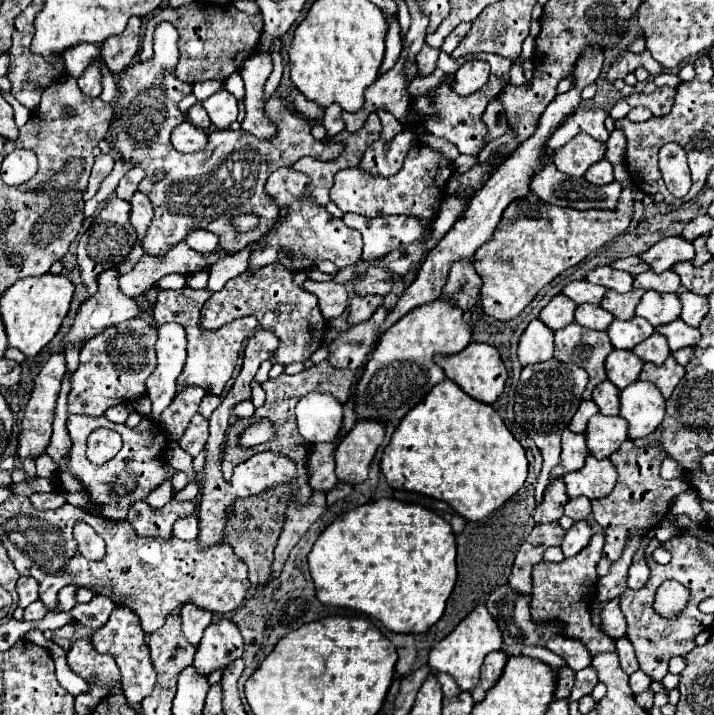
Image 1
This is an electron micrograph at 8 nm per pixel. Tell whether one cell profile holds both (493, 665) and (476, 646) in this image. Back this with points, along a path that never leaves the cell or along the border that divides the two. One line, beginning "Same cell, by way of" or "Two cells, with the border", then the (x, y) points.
Two cells, with the border (470, 691), (472, 691), (480, 681), (481, 667), (483, 666), (486, 656), (490, 654), (490, 652), (495, 652), (496, 650), (501, 649)

